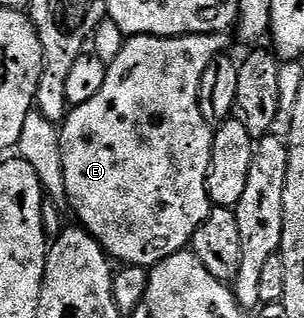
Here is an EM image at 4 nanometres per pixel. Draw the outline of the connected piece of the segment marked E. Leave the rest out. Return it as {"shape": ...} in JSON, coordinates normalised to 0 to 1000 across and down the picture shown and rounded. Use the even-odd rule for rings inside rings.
{"shape":[[[711,104],[661,110],[615,110],[609,116],[434,116],[405,138],[395,173],[359,195],[349,245],[329,286],[273,330],[240,333],[220,352],[214,381],[197,396],[211,588],[240,676],[257,679],[253,704],[280,720],[299,745],[322,755],[326,770],[349,786],[365,811],[408,818],[418,833],[477,833],[503,840],[523,833],[553,802],[602,792],[635,761],[645,714],[671,701],[671,689],[694,664],[691,616],[678,597],[678,566],[691,535],[691,491],[697,487],[697,437],[704,406],[658,362],[651,289],[658,248],[704,182],[734,164],[747,119]]]}

